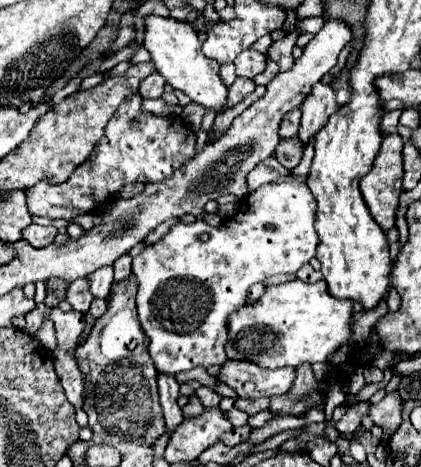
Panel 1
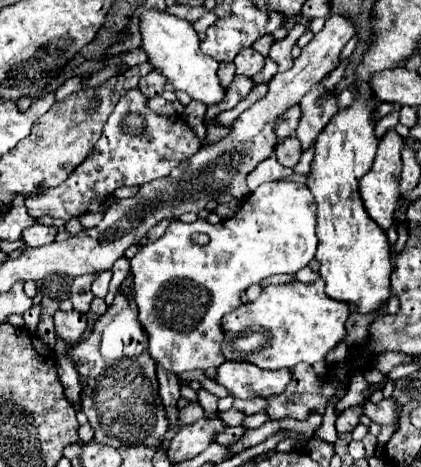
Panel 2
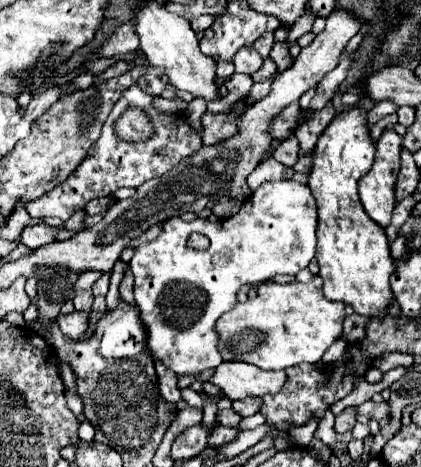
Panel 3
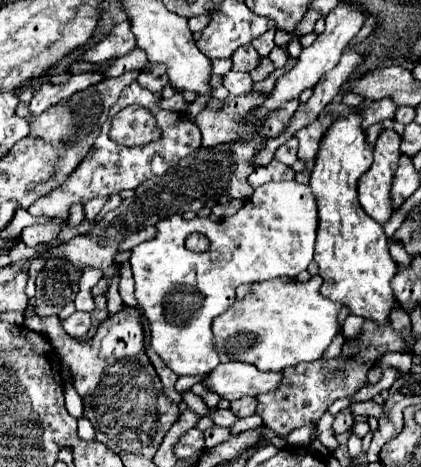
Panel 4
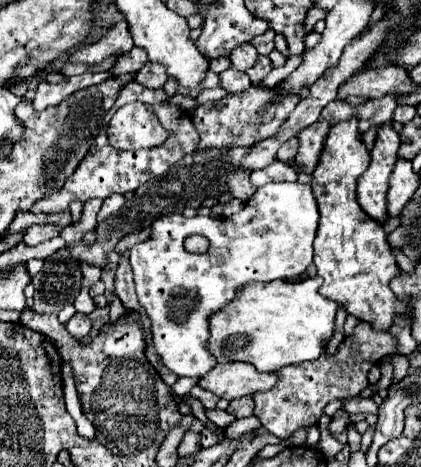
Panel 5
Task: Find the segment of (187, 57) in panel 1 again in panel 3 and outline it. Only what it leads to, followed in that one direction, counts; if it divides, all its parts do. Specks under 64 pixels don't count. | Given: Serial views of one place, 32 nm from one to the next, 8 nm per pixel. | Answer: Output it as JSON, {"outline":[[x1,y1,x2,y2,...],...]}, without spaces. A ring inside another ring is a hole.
{"outline":[[140,2,136,10,136,32,140,36,140,50,146,54,148,64,162,68,174,88,186,90,194,98,204,98,206,102,220,98,216,84,216,60,200,52,198,36,186,18,170,14,158,4]]}

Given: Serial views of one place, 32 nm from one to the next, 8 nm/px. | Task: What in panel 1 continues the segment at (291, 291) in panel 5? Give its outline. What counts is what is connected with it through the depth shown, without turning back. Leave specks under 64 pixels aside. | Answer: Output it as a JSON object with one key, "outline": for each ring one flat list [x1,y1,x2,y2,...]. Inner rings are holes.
{"outline":[[296,278,270,286,256,304,246,304,232,314,226,352,232,360,250,360,262,368,296,368,302,362,328,362,340,346,350,342,352,316,352,300,334,298,324,280,308,284]]}

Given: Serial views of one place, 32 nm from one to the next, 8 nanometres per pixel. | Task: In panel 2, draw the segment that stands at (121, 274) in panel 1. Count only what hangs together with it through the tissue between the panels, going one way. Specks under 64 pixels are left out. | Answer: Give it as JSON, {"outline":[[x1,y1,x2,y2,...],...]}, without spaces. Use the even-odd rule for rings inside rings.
{"outline":[[126,257,119,258,112,267,112,280,110,282,108,294,106,294,106,302,108,302,108,306,112,304,112,300,114,300,114,296,116,296,116,292,118,292,119,286,122,284,124,279,130,273,130,260]]}

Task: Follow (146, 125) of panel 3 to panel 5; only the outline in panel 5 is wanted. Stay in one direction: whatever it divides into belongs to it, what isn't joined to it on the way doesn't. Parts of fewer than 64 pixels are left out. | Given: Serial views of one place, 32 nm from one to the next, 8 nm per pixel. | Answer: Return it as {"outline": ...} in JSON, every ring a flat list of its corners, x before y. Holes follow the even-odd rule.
{"outline":[[128,104,120,108,108,124,108,140,120,150,138,150,160,144,166,138,154,112,144,104]]}

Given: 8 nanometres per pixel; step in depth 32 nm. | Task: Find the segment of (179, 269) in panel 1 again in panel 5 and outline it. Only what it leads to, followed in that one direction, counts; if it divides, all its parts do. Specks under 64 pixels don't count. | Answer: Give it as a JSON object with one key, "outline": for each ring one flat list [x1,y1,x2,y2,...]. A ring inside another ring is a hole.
{"outline":[[270,182,260,186,256,194,246,202,246,206,228,218,216,220,212,220,210,216,184,218,182,214,172,214,156,220,152,224,152,236,130,250,130,264,134,270,136,296,152,322,152,344,162,362,176,376,202,378,204,374,208,374,218,364,216,356,208,350,210,318,234,300,236,288,242,284,300,276,312,262,312,244,316,238,316,228,318,228,316,198,312,194,312,188,300,182],[192,234,200,234,210,240,208,252,192,254,184,248,184,240]]}

